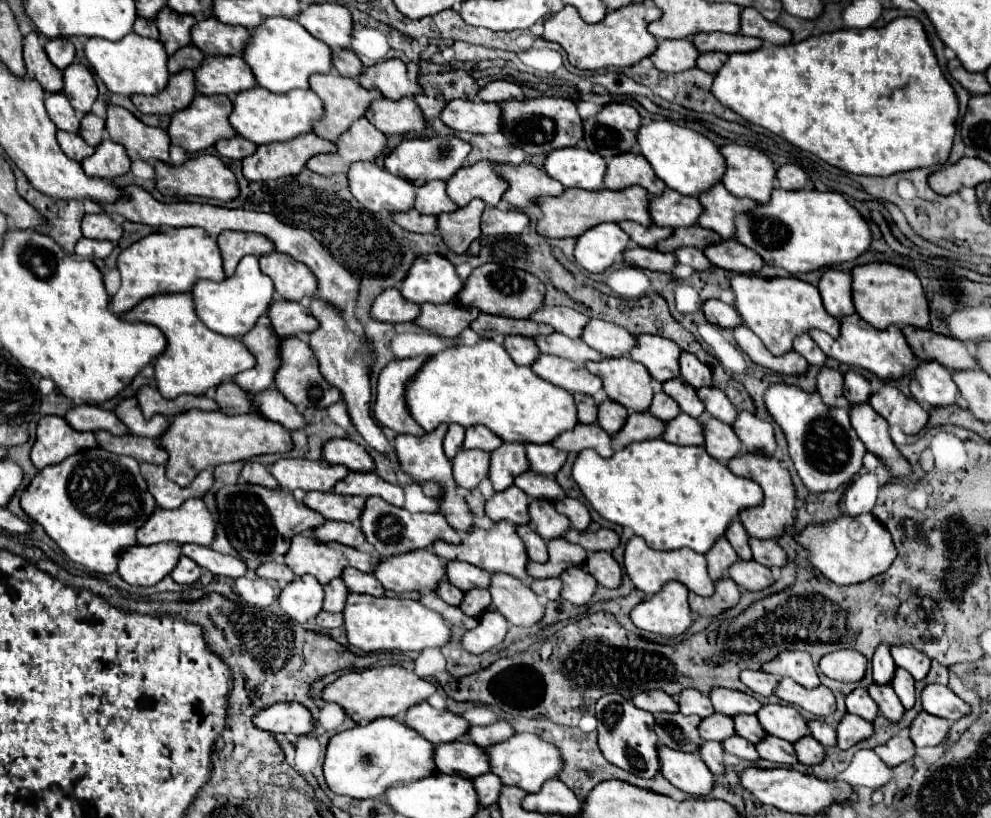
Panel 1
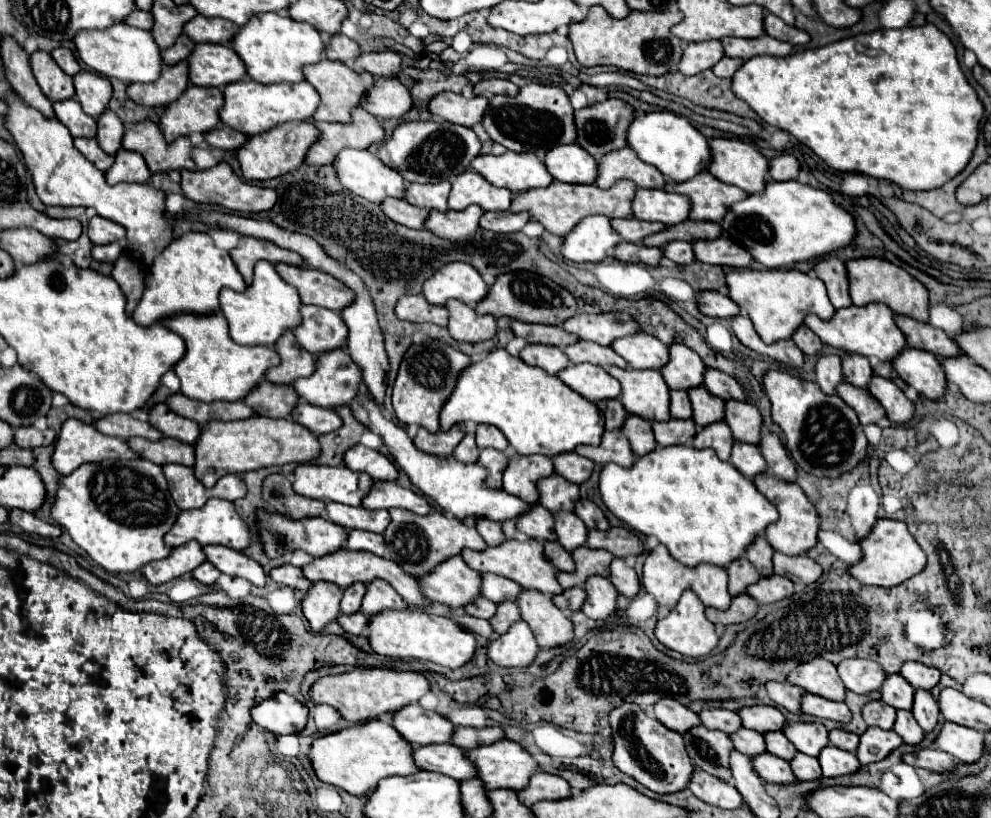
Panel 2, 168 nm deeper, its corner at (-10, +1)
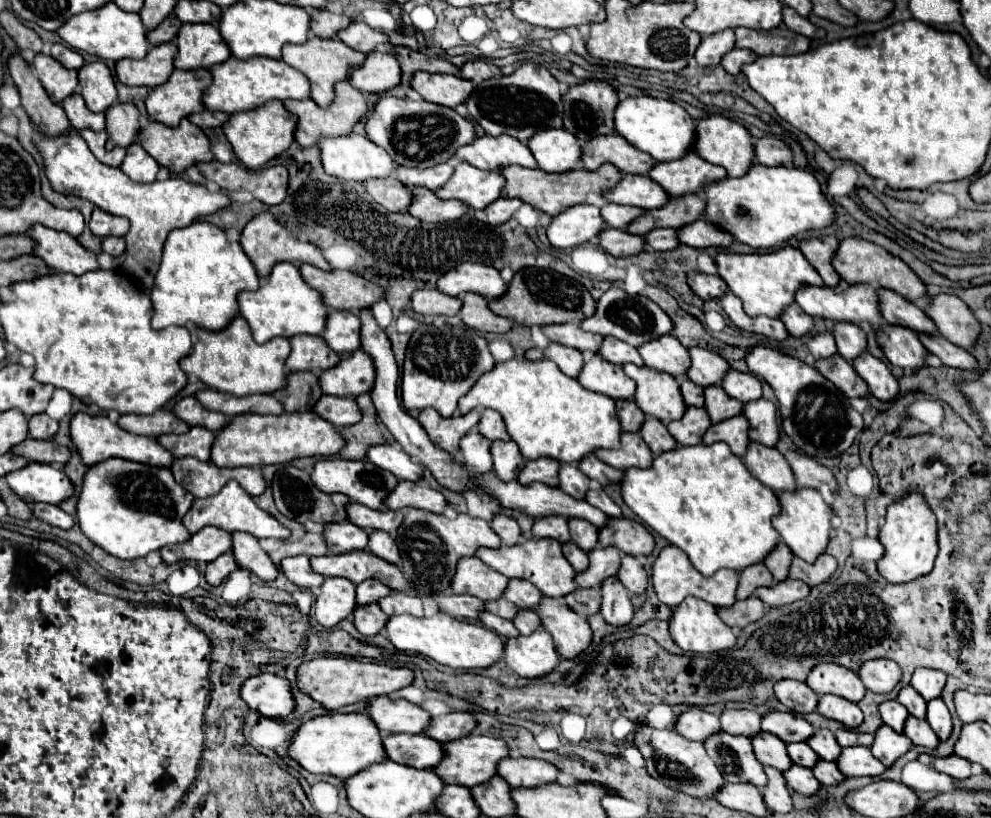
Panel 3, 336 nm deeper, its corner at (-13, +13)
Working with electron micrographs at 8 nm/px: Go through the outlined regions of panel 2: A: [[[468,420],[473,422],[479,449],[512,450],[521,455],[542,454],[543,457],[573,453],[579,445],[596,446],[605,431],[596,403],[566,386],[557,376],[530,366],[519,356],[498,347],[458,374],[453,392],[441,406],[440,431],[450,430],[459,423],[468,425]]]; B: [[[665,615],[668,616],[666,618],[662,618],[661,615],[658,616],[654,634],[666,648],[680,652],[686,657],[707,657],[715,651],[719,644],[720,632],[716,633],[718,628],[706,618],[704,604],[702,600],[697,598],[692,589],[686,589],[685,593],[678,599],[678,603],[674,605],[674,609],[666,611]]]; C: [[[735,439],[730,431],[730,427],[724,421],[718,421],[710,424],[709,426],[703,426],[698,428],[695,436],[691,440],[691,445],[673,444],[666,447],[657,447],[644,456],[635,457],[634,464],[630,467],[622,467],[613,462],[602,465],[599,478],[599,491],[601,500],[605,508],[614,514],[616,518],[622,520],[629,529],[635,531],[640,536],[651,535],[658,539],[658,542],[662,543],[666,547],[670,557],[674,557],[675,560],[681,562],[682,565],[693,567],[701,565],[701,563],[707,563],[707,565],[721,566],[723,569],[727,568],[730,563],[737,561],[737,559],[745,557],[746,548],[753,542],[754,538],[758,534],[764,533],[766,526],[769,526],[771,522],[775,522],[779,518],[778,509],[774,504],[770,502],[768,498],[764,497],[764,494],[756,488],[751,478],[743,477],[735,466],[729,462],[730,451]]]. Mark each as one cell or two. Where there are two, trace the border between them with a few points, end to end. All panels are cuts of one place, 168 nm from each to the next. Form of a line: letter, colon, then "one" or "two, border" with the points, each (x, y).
A: two, border (474, 426), (478, 423), (494, 425), (502, 432), (510, 449)
B: one
C: two, border (690, 445), (697, 448), (710, 447), (721, 459), (728, 461)

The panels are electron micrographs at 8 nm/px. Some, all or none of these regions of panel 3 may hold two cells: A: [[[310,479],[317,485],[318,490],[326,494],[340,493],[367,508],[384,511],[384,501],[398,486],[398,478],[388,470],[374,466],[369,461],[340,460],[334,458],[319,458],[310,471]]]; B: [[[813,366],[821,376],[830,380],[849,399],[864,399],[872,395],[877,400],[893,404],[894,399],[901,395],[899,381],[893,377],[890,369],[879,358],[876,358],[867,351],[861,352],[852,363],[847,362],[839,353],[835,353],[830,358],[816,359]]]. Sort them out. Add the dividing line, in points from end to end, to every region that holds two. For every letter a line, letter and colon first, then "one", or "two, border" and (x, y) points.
A: one
B: two, border (852, 363), (852, 368), (864, 382), (870, 394)

